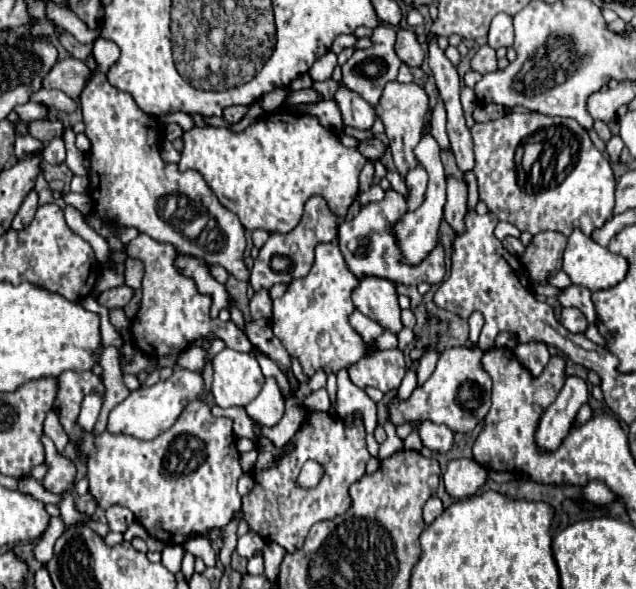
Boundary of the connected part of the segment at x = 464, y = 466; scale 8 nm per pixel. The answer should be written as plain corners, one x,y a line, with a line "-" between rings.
458,458
452,460
444,472
444,486
446,492
454,500
474,496
488,480
488,470
474,462
472,458

